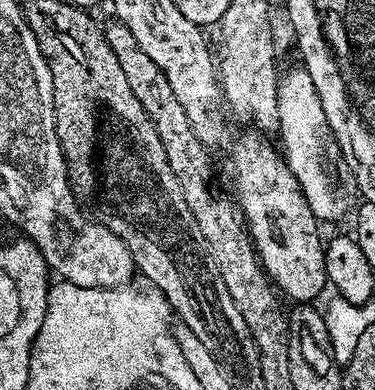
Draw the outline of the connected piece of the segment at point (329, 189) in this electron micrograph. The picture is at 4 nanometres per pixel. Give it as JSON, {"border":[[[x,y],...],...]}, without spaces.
{"border":[[[303,67],[296,68],[286,77],[284,74],[277,87],[277,106],[281,116],[279,138],[285,144],[283,156],[318,222],[337,221],[348,211],[349,201],[337,190],[337,185],[329,174],[329,165],[325,162],[327,126],[323,103],[319,103],[319,95],[315,91],[315,83],[311,83],[311,75],[307,75]]]}

